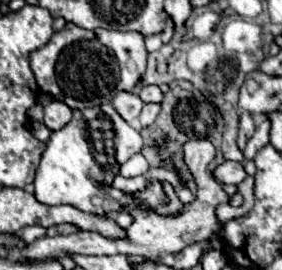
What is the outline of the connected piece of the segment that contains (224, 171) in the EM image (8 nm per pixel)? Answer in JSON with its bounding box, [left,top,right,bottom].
[213,161,247,185]

